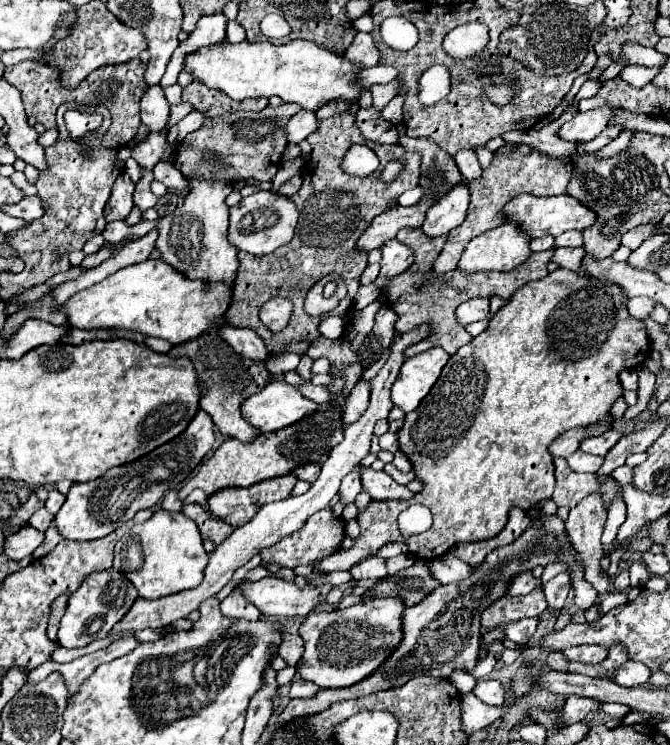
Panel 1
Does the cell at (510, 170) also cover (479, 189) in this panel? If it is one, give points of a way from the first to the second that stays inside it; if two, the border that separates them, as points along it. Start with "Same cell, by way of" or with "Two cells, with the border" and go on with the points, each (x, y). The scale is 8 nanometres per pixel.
Same cell, by way of (493, 182)

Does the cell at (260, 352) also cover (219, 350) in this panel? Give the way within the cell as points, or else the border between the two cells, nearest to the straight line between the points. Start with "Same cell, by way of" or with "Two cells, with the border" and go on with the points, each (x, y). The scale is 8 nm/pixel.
Two cells, with the border (214, 330), (220, 338), (228, 341), (228, 344), (239, 355), (255, 361), (265, 360)

